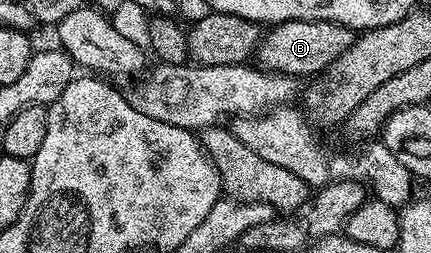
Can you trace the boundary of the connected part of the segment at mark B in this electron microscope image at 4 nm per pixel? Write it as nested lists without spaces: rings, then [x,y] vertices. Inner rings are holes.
[[[288,20],[274,24],[262,35],[255,53],[256,67],[262,72],[278,72],[284,76],[302,78],[324,73],[352,46],[354,29],[339,22],[322,20]]]

